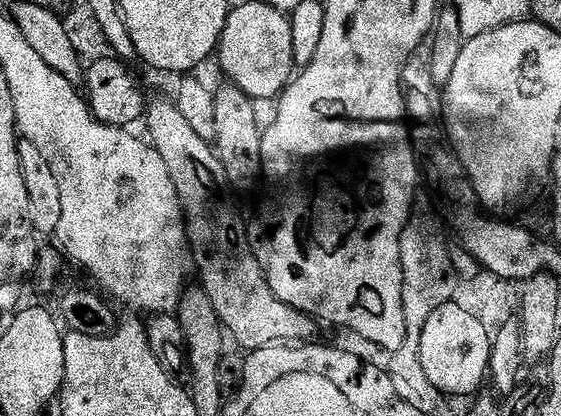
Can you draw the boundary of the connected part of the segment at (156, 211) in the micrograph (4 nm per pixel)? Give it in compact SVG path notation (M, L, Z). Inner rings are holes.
M73 85L70 89L56 89L49 94L44 94L41 98L25 98L20 104L21 120L17 126L23 126L20 137L24 141L35 144L40 152L54 169L55 177L59 182L59 190L62 192L62 220L59 235L56 240L65 249L65 254L73 262L78 262L99 285L110 299L117 299L118 307L126 306L129 310L134 310L137 314L152 316L154 314L168 314L176 311L177 305L181 303L181 296L186 289L185 283L185 258L187 262L187 235L185 233L185 214L179 204L179 196L175 192L175 184L171 184L171 172L167 172L167 164L163 164L163 156L144 137L136 138L129 134L128 129L119 126L109 126L98 120L92 113L88 101L79 93L78 87Z

